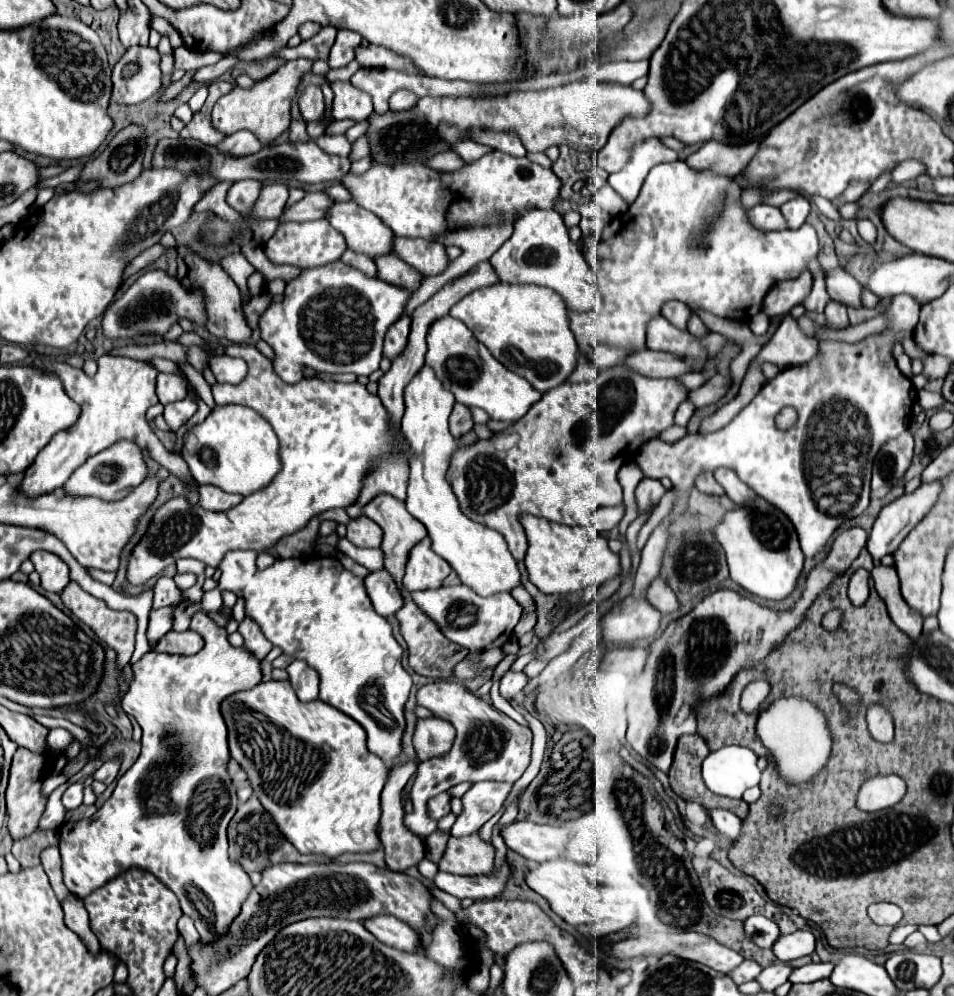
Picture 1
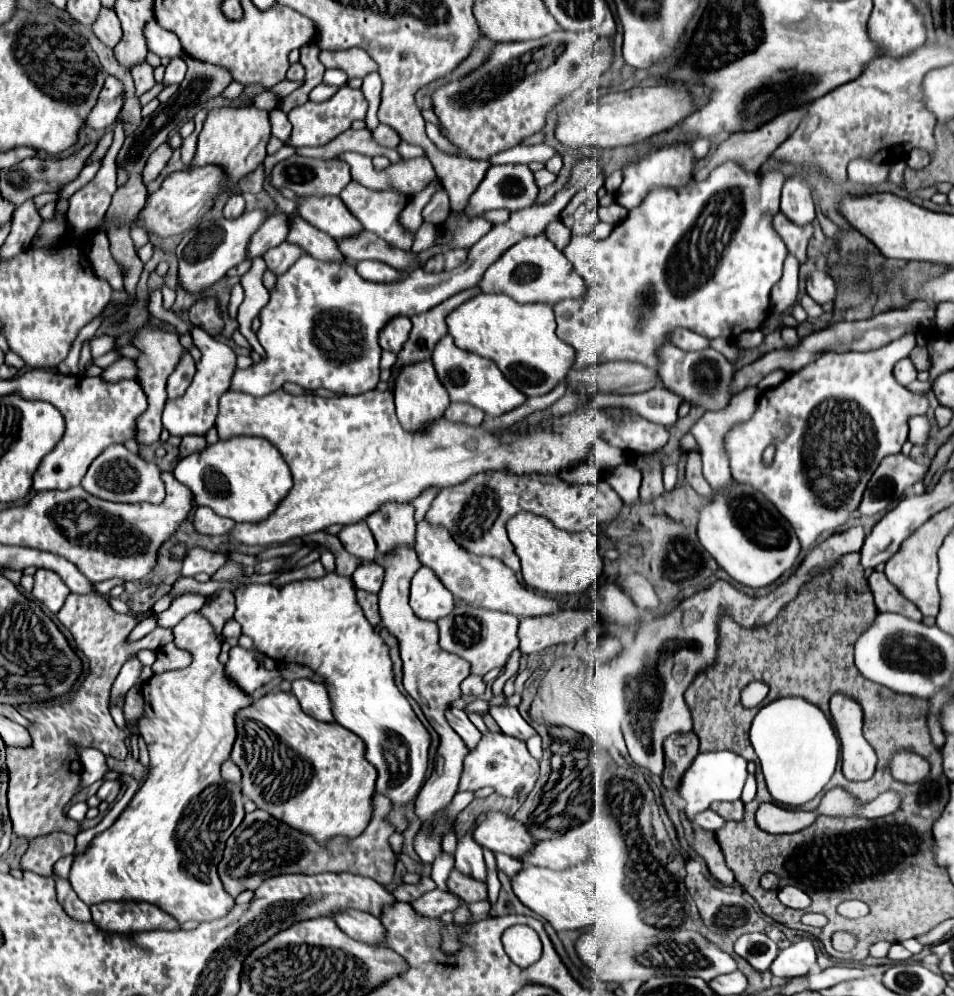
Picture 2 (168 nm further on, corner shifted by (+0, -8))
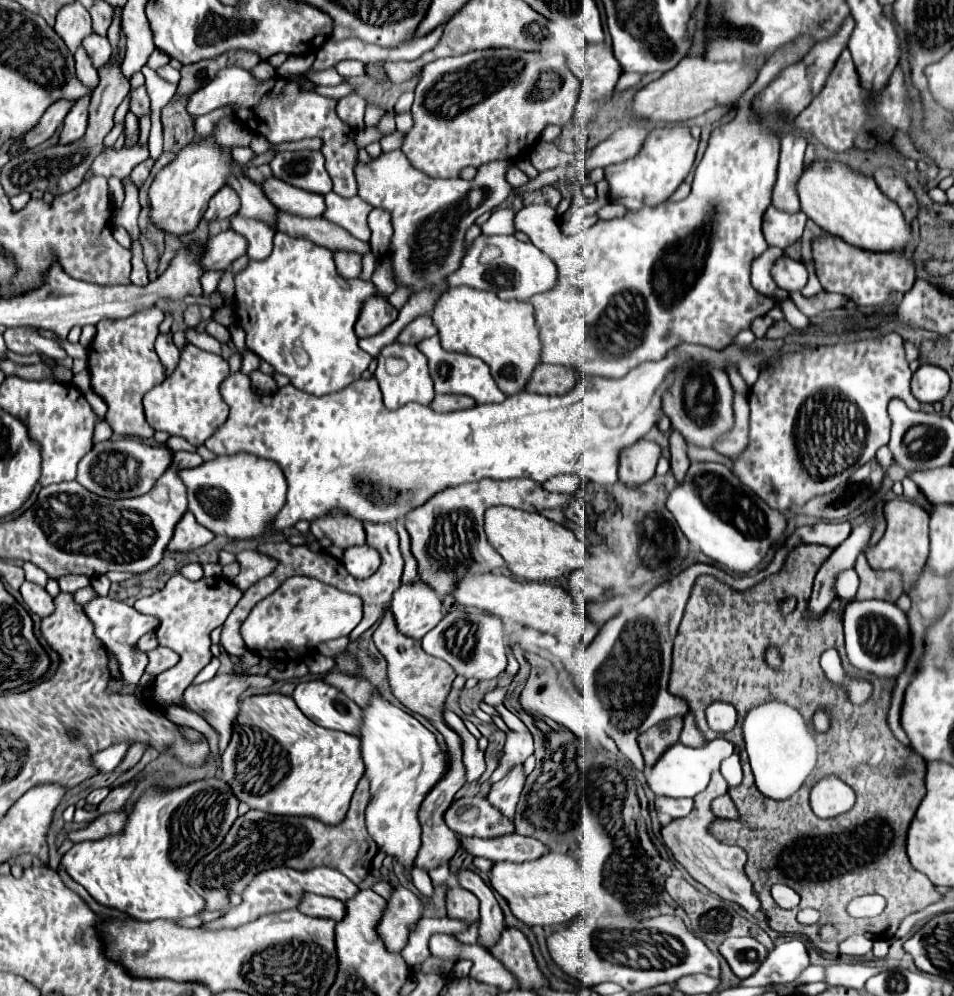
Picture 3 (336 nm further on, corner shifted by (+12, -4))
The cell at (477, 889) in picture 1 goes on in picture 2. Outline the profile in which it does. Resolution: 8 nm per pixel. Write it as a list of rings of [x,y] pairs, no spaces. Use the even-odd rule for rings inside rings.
[[[431,890],[427,894],[423,894],[421,898],[417,898],[411,906],[415,910],[419,910],[419,914],[429,916],[429,918],[439,918],[443,912],[449,910],[457,910],[461,904],[465,904],[459,896],[455,896],[453,892],[445,892],[445,890]]]

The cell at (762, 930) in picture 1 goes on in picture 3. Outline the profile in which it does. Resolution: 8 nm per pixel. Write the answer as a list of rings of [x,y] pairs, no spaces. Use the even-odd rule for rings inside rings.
[[[727,938],[719,946],[721,956],[727,960],[729,968],[737,978],[749,978],[759,970],[761,962],[767,958],[767,948],[755,938]]]

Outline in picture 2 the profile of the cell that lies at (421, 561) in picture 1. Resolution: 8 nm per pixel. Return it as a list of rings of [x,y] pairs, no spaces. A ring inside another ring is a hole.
[[[421,566],[411,580],[411,608],[423,620],[439,620],[453,608],[453,594],[437,580],[431,568]]]

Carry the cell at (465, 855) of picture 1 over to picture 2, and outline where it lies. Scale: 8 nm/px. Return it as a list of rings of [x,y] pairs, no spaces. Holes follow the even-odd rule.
[[[457,868],[451,870],[451,874],[447,878],[447,888],[453,894],[457,894],[459,898],[463,898],[467,904],[487,898],[487,884],[481,880],[473,880],[471,876],[459,872]]]

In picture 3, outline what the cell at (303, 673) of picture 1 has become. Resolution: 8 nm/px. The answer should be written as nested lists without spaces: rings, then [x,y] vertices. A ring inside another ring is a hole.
[[[323,680],[301,682],[293,692],[293,700],[315,724],[361,736],[363,710],[335,686],[323,684]]]

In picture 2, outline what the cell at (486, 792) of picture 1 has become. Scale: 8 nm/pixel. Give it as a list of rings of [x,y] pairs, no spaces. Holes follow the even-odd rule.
[[[471,832],[461,836],[457,840],[457,850],[455,850],[455,868],[467,876],[485,880],[485,862],[483,862],[483,852],[481,846],[475,842]]]

